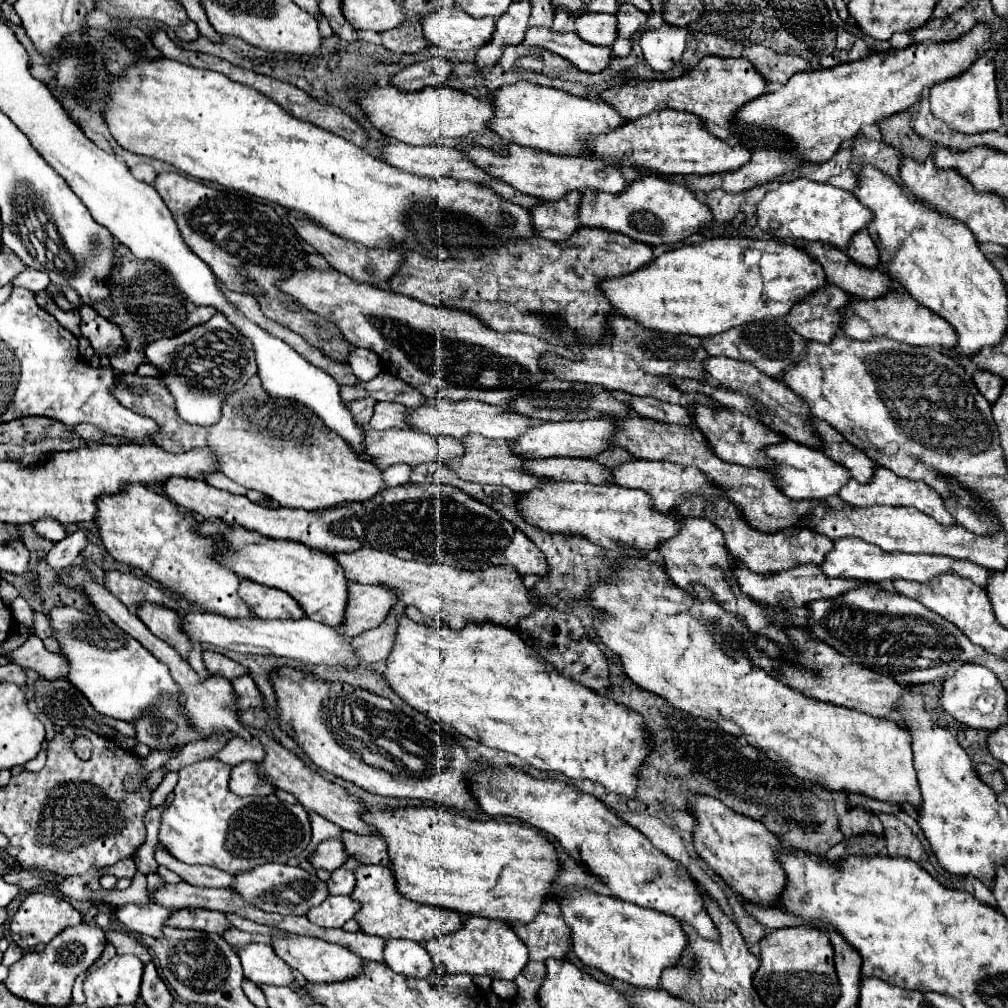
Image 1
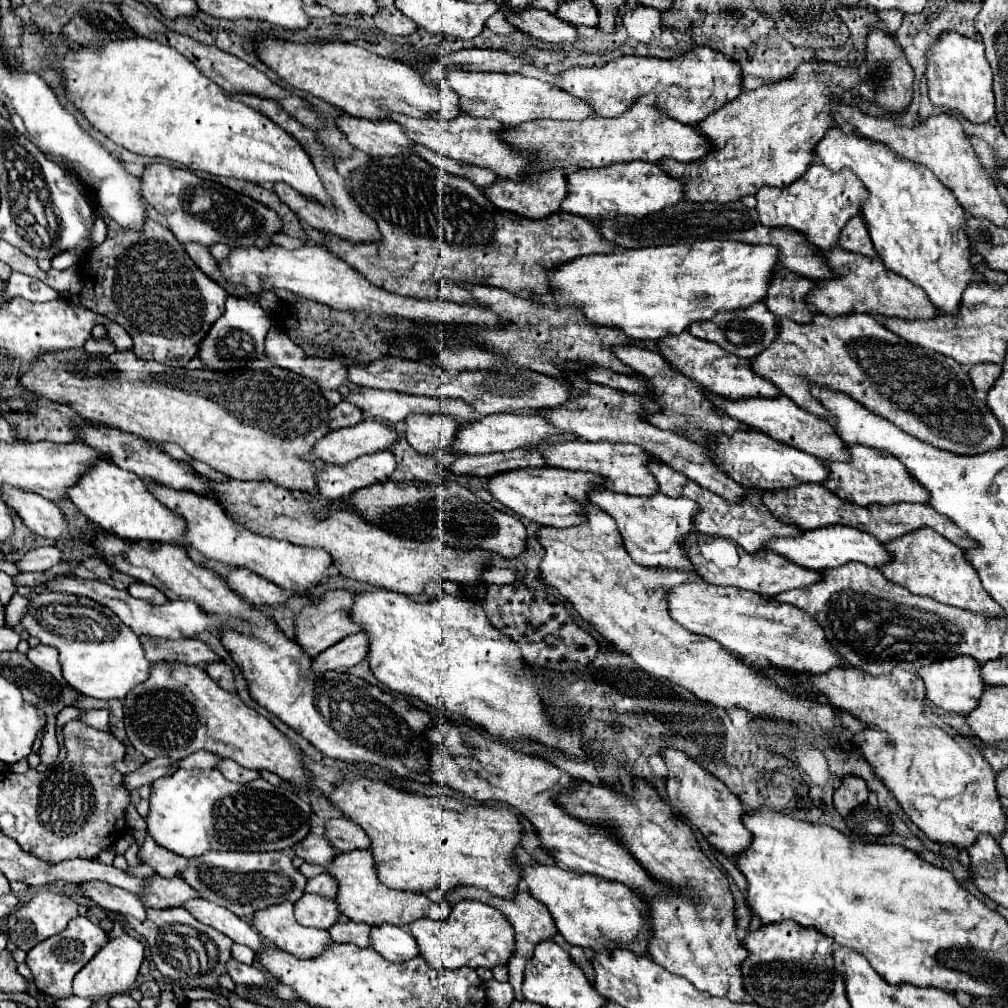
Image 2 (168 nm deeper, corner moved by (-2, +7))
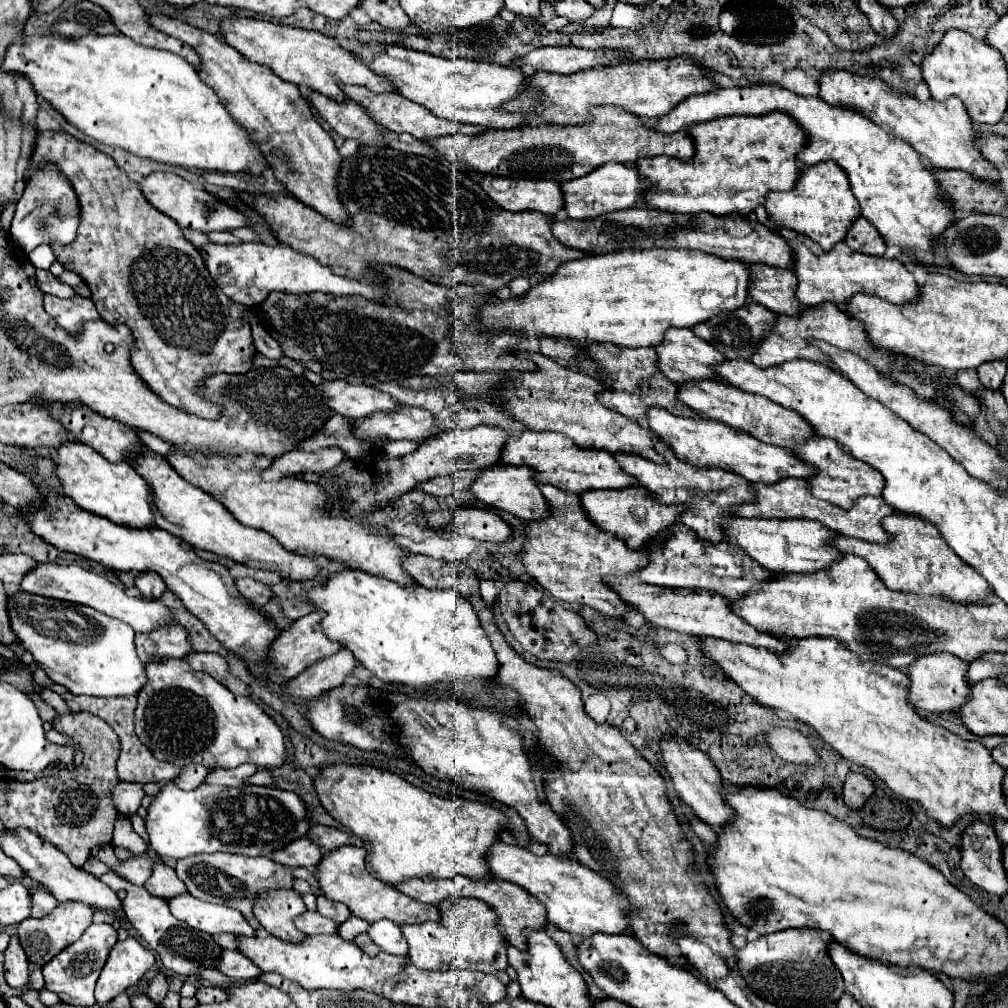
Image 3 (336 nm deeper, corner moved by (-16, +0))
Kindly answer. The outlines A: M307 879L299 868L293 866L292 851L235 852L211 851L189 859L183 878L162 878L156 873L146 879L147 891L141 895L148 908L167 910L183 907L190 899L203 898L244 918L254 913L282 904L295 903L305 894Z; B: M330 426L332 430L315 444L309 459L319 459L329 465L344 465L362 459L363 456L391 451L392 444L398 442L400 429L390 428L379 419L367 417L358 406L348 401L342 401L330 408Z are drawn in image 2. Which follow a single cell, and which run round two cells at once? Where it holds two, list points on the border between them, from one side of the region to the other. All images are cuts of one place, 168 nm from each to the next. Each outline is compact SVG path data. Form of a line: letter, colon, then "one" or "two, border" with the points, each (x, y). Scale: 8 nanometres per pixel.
A: two, border (182, 880), (192, 888), (200, 897)
B: two, border (366, 418), (352, 425), (332, 430)

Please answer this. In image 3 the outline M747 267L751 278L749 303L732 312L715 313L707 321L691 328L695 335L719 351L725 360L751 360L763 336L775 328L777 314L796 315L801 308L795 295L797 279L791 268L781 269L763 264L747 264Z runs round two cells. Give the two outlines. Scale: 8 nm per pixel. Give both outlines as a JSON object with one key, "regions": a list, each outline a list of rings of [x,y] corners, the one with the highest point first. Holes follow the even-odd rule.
{"regions":[[[[747,264],[751,278],[748,298],[775,314],[796,315],[800,302],[796,299],[797,279],[794,272],[781,267]]],[[[755,301],[743,305],[743,308],[732,310],[732,312],[718,312],[707,321],[699,323],[691,330],[695,335],[712,345],[719,351],[725,360],[751,360],[752,355],[759,349],[763,336],[775,328],[777,314],[766,309]]]]}

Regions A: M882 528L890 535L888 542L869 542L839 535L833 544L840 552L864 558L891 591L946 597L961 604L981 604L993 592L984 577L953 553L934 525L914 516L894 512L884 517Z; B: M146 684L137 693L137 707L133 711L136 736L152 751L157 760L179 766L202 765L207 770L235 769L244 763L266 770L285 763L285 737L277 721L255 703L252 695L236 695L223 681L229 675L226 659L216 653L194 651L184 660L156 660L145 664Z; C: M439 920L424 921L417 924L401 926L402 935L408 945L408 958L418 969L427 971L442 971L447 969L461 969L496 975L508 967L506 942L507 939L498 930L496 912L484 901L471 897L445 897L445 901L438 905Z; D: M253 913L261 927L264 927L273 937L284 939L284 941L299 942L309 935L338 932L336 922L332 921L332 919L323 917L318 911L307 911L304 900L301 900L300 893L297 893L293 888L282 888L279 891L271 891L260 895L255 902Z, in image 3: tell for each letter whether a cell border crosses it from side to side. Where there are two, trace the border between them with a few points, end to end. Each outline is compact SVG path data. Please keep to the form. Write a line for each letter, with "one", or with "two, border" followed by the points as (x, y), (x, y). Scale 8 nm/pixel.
A: one
B: two, border (184, 660), (196, 671), (207, 672), (222, 682)
C: one
D: two, border (306, 911), (304, 910), (294, 919), (294, 925), (306, 936)

